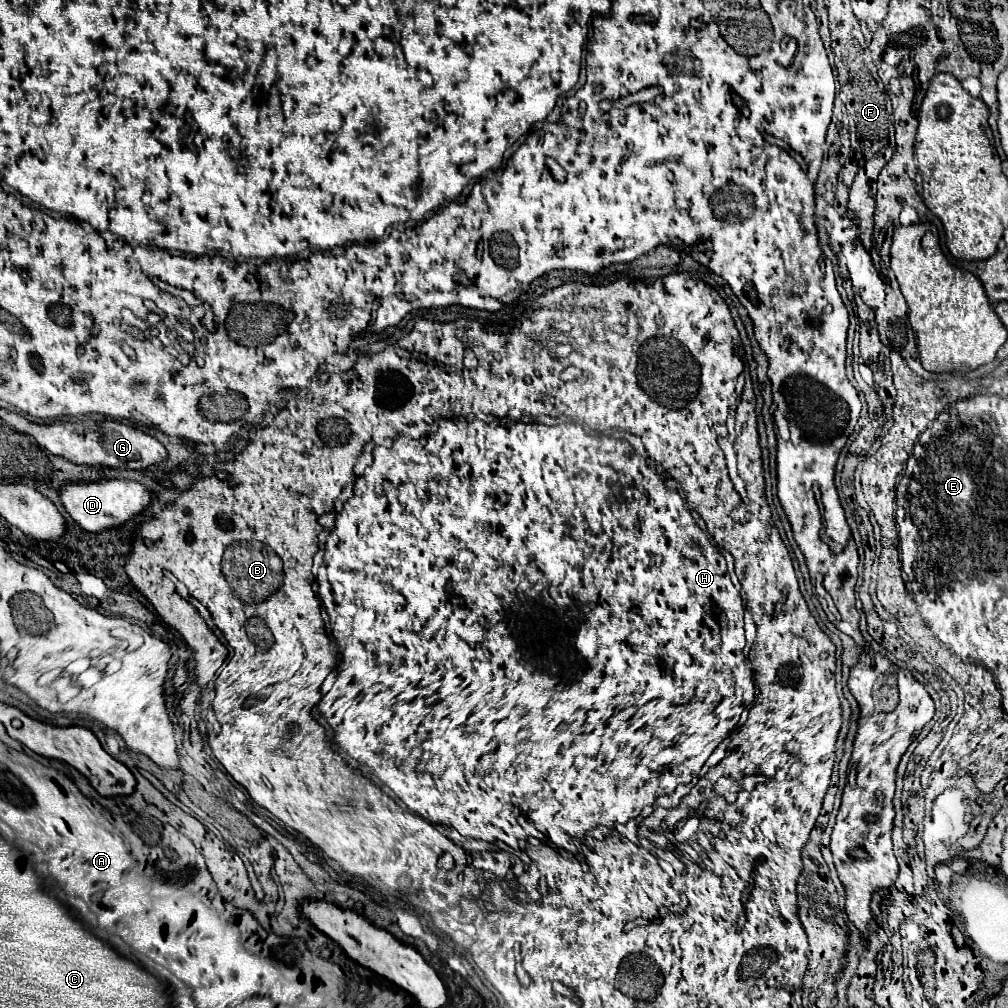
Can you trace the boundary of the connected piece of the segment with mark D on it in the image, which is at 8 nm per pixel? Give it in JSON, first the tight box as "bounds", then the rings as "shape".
{"bounds":[60,480,150,532],"shape":[[[98,480],[98,482],[66,482],[60,486],[60,502],[76,524],[88,532],[102,532],[124,524],[138,516],[150,502],[150,492],[130,480]]]}

